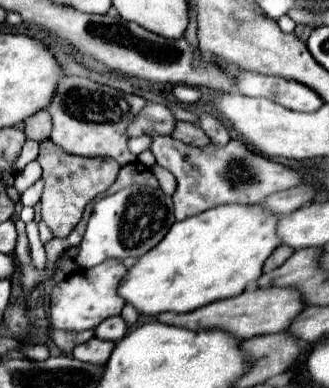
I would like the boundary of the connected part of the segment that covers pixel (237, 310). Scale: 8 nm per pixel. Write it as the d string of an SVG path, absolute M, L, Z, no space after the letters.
M250 287L244 293L230 297L230 299L220 299L214 301L212 305L204 305L202 309L194 309L190 313L162 313L158 315L158 321L168 323L168 325L178 325L178 327L188 327L188 329L224 329L236 335L238 339L250 339L256 335L266 335L266 333L280 333L282 329L288 329L290 323L304 311L304 299L298 289L276 289L276 287Z

